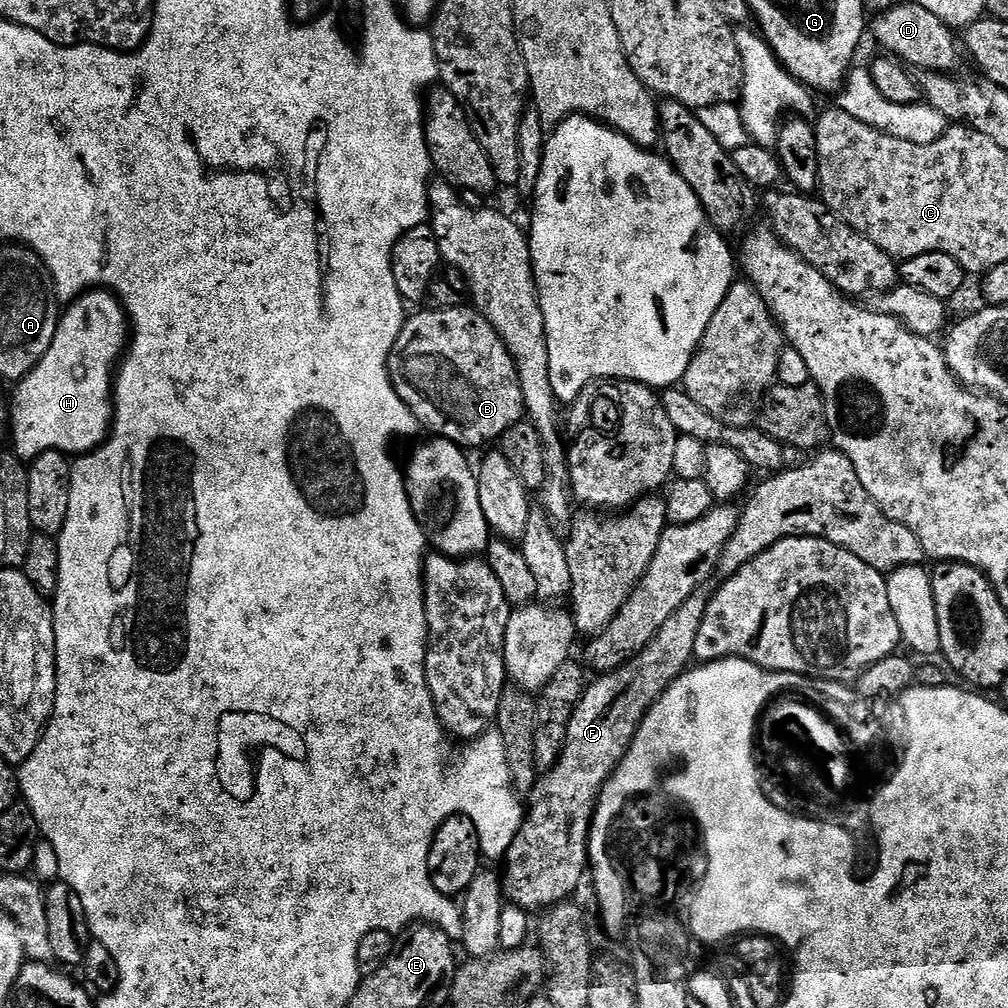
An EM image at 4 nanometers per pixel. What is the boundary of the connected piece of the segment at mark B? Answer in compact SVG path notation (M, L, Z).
M475 307L432 308L427 311L405 319L404 329L392 347L388 377L398 398L406 402L421 429L429 428L433 437L459 444L465 450L480 448L491 440L492 443L499 441L503 432L521 423L526 416L516 363L494 326L490 326L488 319Z

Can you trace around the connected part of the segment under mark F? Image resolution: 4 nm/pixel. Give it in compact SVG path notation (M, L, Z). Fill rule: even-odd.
M701 590L694 593L690 598L686 598L686 602L682 602L682 606L678 606L678 610L674 610L674 614L670 614L670 618L666 618L666 626L662 626L662 630L658 630L658 634L650 641L638 655L633 656L631 660L626 661L621 668L616 668L612 672L606 672L595 677L596 681L589 683L584 690L584 697L578 702L578 706L574 710L574 714L570 718L570 726L566 730L566 742L561 750L558 759L551 765L548 772L539 777L536 785L532 788L530 795L526 800L526 819L520 823L518 834L514 838L514 842L510 842L510 850L505 854L502 867L504 867L504 876L502 872L502 891L506 897L508 904L516 904L520 908L524 908L530 914L539 913L541 910L555 908L558 904L563 904L576 892L576 887L584 880L584 871L588 868L588 835L592 832L592 816L597 815L596 803L600 797L600 791L604 789L607 780L616 773L624 756L628 755L628 747L634 742L638 726L644 721L644 715L652 709L654 702L668 687L674 683L684 672L688 671L694 660L694 641L698 638L698 629L702 626L702 618L706 614L706 606L708 605L710 596L707 591Z

